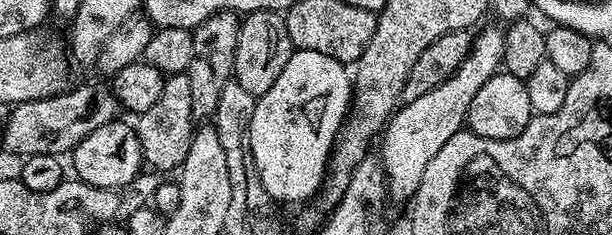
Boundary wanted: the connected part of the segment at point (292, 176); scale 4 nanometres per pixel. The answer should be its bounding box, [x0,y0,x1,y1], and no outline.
[248,50,354,204]

